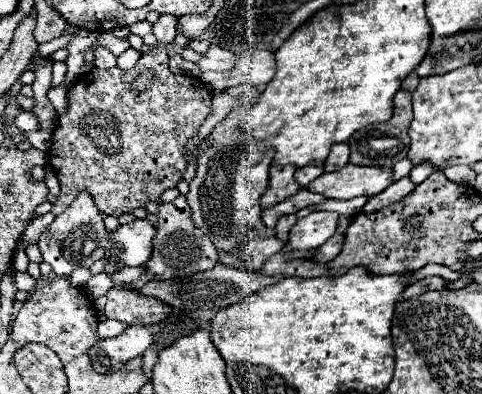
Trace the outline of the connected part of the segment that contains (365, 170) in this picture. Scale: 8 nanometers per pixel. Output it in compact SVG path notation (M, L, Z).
M345 165L339 171L323 173L315 181L307 185L309 191L321 193L329 199L353 199L359 195L373 197L381 193L385 187L393 183L391 169L379 167L361 167L361 165Z

